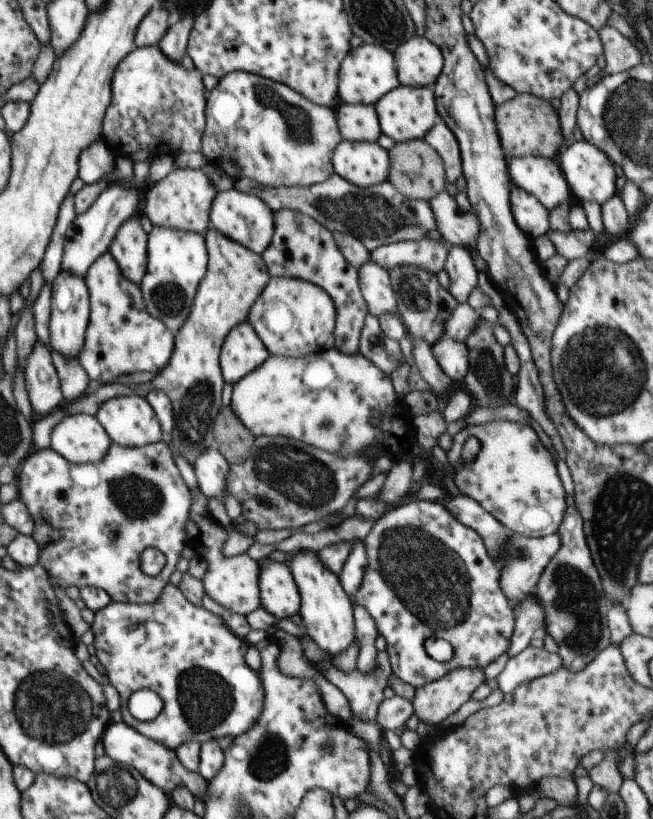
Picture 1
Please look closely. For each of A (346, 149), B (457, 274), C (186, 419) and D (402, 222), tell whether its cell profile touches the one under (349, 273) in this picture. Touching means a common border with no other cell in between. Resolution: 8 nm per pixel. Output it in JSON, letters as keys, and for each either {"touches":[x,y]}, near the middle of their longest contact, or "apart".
{"A":"apart","B":"apart","C":{"touches":[265,265]},"D":{"touches":[307,215]}}

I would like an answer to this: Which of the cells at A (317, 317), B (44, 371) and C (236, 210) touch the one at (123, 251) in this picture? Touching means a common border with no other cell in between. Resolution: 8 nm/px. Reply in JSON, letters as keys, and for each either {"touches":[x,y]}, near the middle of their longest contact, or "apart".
{"A":"apart","B":"apart","C":"apart"}

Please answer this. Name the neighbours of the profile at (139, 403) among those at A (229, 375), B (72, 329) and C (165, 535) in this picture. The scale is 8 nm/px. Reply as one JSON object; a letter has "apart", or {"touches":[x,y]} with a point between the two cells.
{"A":"apart","B":"apart","C":{"touches":[137,446]}}

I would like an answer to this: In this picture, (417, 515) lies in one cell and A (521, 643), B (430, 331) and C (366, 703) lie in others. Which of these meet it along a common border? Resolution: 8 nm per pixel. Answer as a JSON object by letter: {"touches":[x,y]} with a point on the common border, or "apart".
{"A":{"touches":[512,628]},"B":"apart","C":{"touches":[389,661]}}

